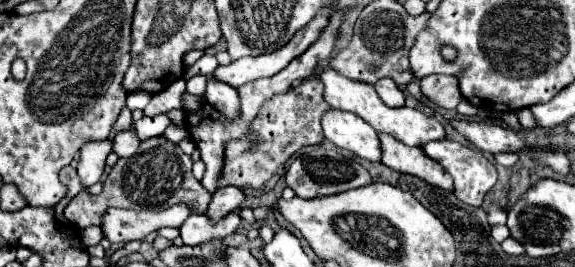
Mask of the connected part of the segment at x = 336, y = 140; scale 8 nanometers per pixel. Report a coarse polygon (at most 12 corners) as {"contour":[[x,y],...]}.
{"contour":[[331,108],[325,138],[381,162],[379,136],[359,116]]}

